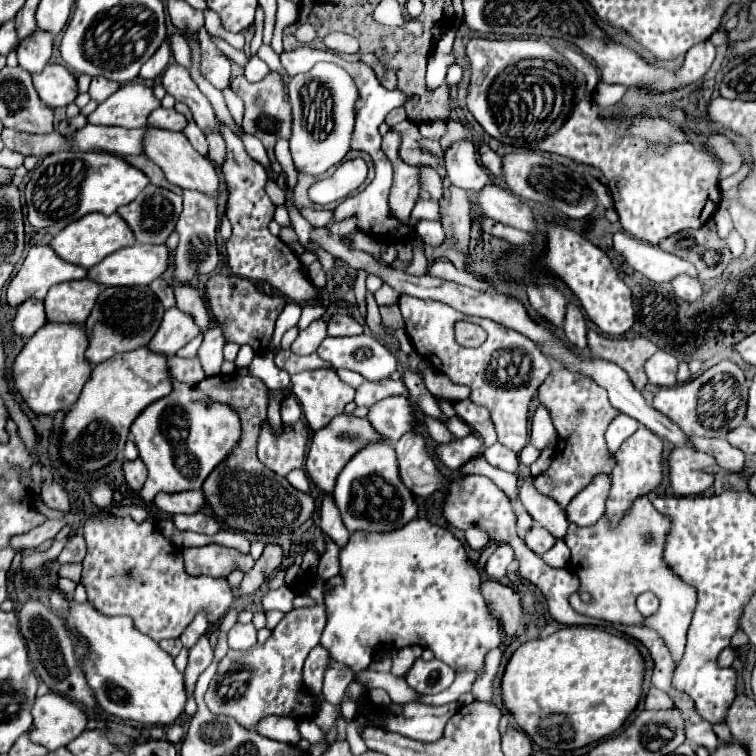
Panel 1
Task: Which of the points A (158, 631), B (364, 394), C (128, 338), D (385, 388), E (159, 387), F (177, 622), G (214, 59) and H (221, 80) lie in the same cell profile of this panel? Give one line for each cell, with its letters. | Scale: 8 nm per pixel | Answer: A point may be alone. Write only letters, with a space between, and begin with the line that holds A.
A F
B D
C
E
G H

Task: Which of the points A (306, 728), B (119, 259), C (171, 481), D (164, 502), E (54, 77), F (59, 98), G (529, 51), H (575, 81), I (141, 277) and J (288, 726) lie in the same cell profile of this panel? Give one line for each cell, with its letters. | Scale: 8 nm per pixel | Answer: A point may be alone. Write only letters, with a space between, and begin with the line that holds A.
A
B I
C
D
E F
G H
J

